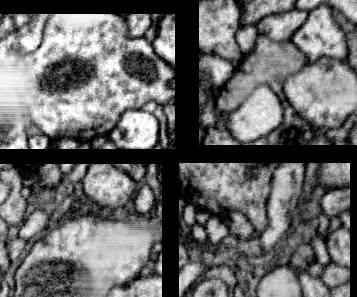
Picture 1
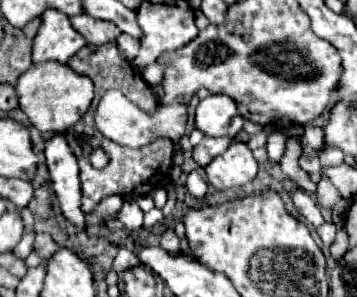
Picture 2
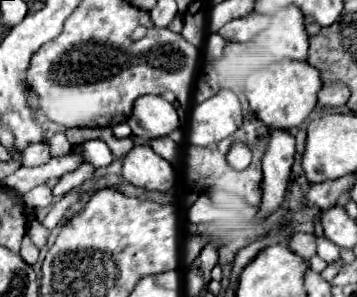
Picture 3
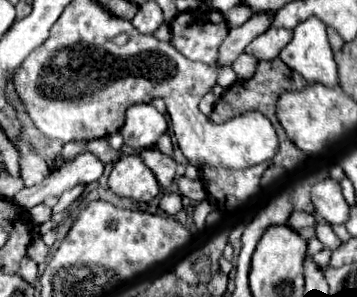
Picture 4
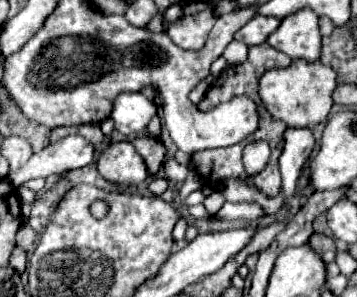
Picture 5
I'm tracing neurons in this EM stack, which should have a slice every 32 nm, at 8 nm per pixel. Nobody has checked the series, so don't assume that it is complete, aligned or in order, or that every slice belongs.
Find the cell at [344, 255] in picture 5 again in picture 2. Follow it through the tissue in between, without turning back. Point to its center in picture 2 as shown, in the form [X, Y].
[23, 250]

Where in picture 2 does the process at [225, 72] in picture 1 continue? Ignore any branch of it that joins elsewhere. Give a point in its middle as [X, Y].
[154, 75]

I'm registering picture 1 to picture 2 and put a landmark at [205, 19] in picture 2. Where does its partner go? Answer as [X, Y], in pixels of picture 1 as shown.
[147, 33]

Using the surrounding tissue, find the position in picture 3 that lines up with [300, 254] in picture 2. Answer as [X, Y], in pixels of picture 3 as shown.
[67, 255]

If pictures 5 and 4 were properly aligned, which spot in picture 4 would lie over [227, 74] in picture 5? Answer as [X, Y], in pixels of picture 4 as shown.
[237, 88]

